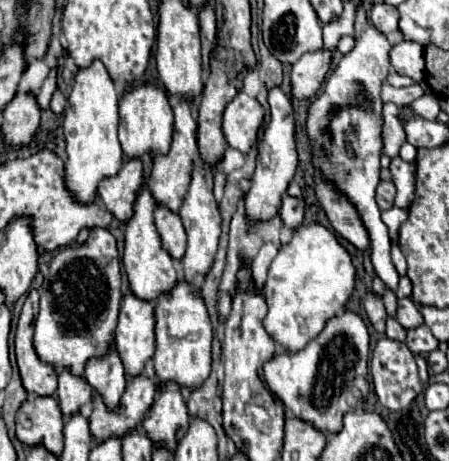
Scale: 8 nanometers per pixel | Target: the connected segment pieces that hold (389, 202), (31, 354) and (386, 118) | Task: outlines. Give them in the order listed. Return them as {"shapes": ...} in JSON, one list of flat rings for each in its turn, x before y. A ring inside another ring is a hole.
{"shapes":[[[379,182,376,189,376,202,381,211,393,206,395,198,395,186,393,182]],[[31,290,23,304,17,332,15,332,15,358,23,388,35,396,53,396,57,390,57,372,53,366,41,362,33,348,33,322,39,310,39,292]],[[385,104,383,106,383,154,393,158,399,154,399,148,401,144,405,142,405,130,403,130,403,124,401,124,401,118,399,118,399,106,395,104]]]}

